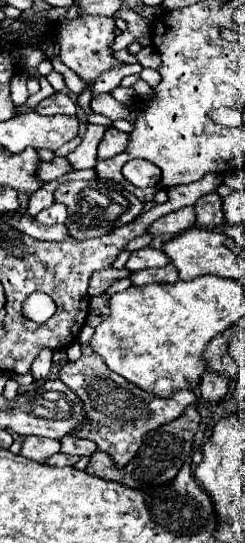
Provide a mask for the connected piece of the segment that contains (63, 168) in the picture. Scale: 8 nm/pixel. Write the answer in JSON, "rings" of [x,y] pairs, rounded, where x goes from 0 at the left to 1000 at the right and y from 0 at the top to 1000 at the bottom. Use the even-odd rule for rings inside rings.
{"rings":[[[220,291],[212,298],[171,298],[163,309],[155,309],[155,324],[171,324],[171,331],[204,335],[204,331],[229,331],[278,317],[294,317],[302,309],[286,306],[278,295],[261,291]]]}

